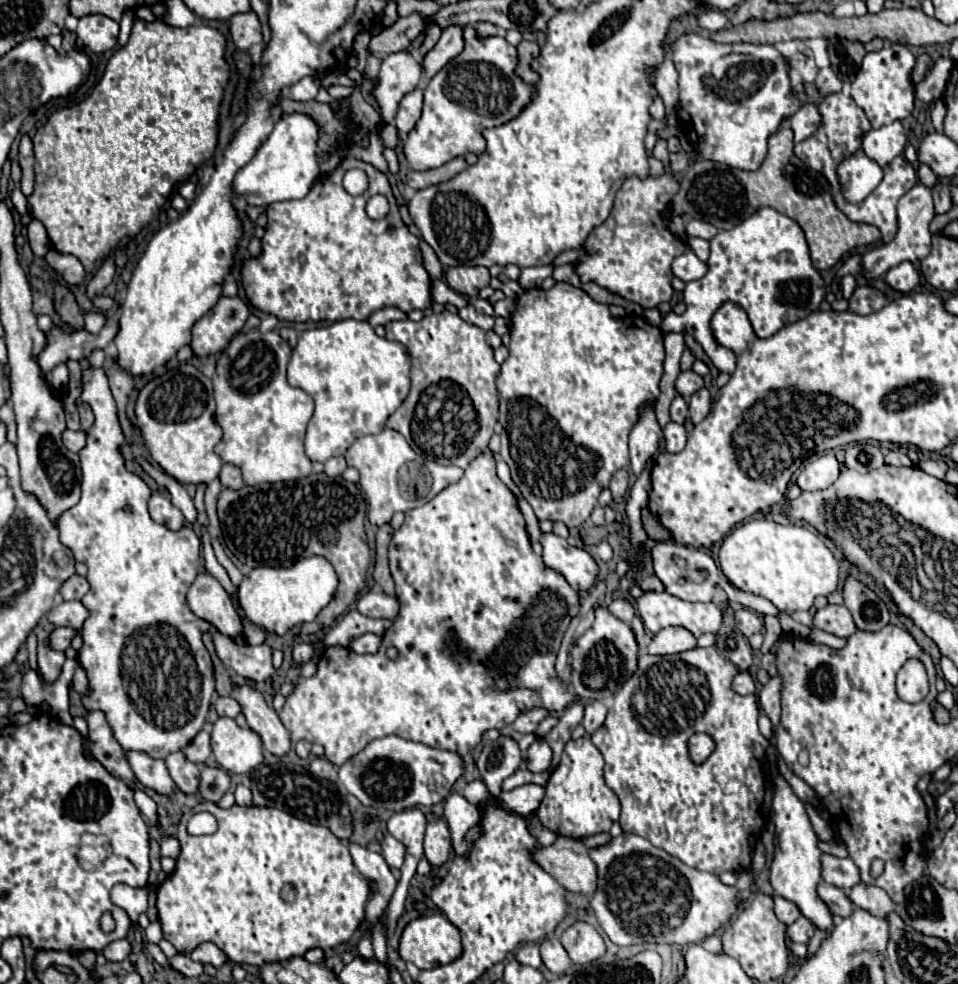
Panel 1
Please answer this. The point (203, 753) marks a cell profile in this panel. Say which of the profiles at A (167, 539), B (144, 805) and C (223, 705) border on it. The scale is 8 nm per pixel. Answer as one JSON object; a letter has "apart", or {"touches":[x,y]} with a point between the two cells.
{"A":{"touches":[192,739]},"B":"apart","C":"apart"}

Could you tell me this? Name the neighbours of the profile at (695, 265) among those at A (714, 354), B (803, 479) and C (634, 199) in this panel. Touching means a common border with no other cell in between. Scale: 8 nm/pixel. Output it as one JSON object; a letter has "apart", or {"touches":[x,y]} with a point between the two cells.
{"A":{"touches":[702,275]},"B":"apart","C":{"touches":[673,260]}}

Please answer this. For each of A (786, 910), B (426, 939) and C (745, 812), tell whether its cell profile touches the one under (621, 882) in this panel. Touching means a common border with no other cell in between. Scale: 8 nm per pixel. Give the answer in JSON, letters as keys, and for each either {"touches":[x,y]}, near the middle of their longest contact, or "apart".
{"A":"apart","B":"apart","C":{"touches":[671,855]}}

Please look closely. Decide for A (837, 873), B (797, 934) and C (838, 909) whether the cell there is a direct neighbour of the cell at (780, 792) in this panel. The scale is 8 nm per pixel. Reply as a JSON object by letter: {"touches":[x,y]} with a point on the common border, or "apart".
{"A":{"touches":[820,867]},"B":{"touches":[809,920]},"C":{"touches":[824,901]}}

